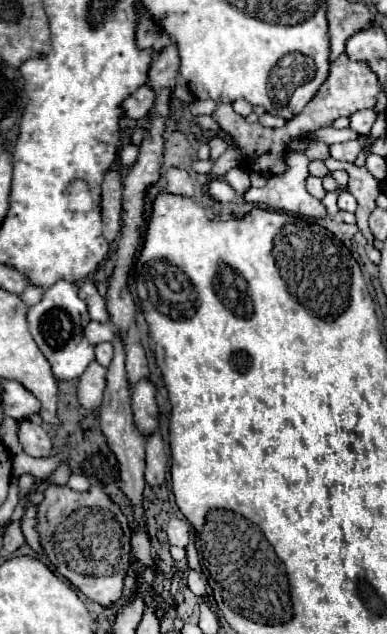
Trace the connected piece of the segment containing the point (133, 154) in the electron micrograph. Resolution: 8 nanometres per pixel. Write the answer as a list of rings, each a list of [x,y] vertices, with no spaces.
[[[127,145],[127,147],[123,147],[123,149],[121,149],[121,153],[119,153],[119,159],[121,159],[123,167],[131,167],[131,165],[135,163],[137,155],[139,155],[139,149],[137,149],[135,145]]]

